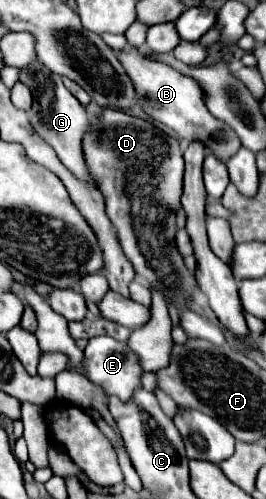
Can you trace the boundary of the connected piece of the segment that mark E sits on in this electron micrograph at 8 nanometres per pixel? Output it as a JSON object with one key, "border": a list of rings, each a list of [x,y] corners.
{"border":[[[95,336],[85,348],[85,374],[93,384],[97,382],[97,386],[101,386],[107,396],[117,396],[119,400],[129,402],[131,394],[135,394],[135,390],[141,386],[143,368],[137,360],[137,354],[131,352],[127,344],[115,342],[115,338]]]}

